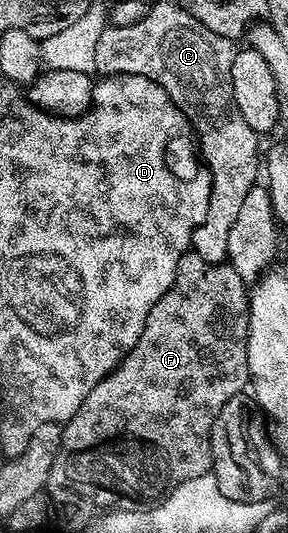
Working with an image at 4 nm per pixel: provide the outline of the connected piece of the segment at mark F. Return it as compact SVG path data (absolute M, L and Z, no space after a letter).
M194 253L183 254L180 264L176 264L174 282L168 288L168 292L164 292L164 296L160 296L160 300L156 300L152 312L148 312L148 316L144 320L144 328L140 332L140 340L136 340L136 344L123 356L118 367L108 376L104 376L104 380L100 380L100 384L96 384L96 388L92 388L92 392L88 392L88 396L84 396L84 404L80 404L80 408L76 408L76 416L72 416L62 426L62 447L56 453L56 458L52 461L51 466L54 470L54 478L62 478L62 482L66 482L65 490L69 486L74 486L74 490L78 490L78 494L86 494L86 498L94 498L94 502L106 502L106 506L111 510L117 510L119 506L130 506L130 498L134 498L134 502L142 502L142 498L154 498L154 494L158 494L158 490L162 490L167 495L180 483L192 480L201 474L211 473L214 465L210 447L212 424L216 420L220 408L224 408L224 404L228 404L228 400L239 397L248 386L246 372L247 283L242 281L240 272L236 272L236 268L232 268L229 261L209 262L208 259L201 258L200 255Z

